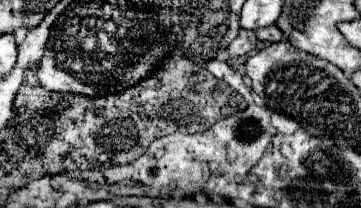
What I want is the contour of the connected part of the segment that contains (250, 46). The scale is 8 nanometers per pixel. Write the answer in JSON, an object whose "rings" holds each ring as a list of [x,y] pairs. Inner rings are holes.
{"rings":[[[241,29],[239,35],[237,35],[237,39],[227,47],[227,51],[229,51],[231,57],[239,57],[239,55],[245,55],[245,53],[253,51],[255,45],[257,45],[257,35],[255,35],[255,31]]]}

